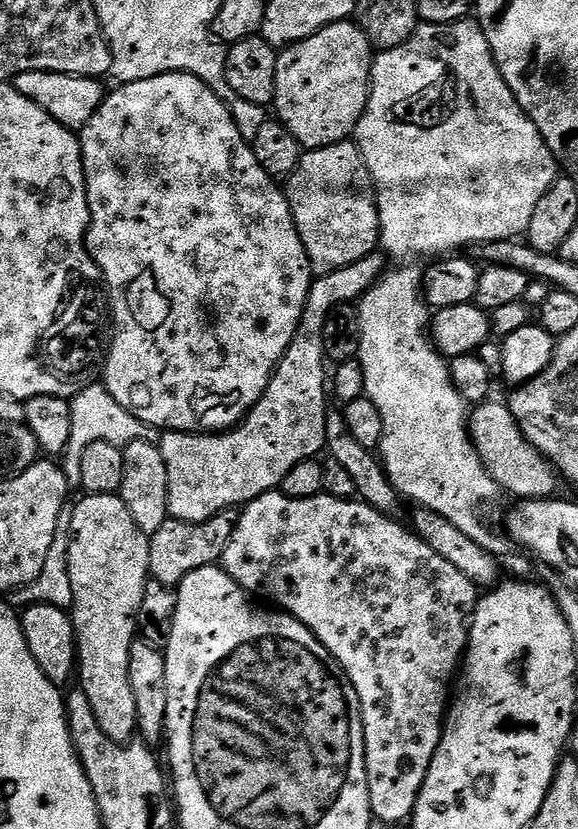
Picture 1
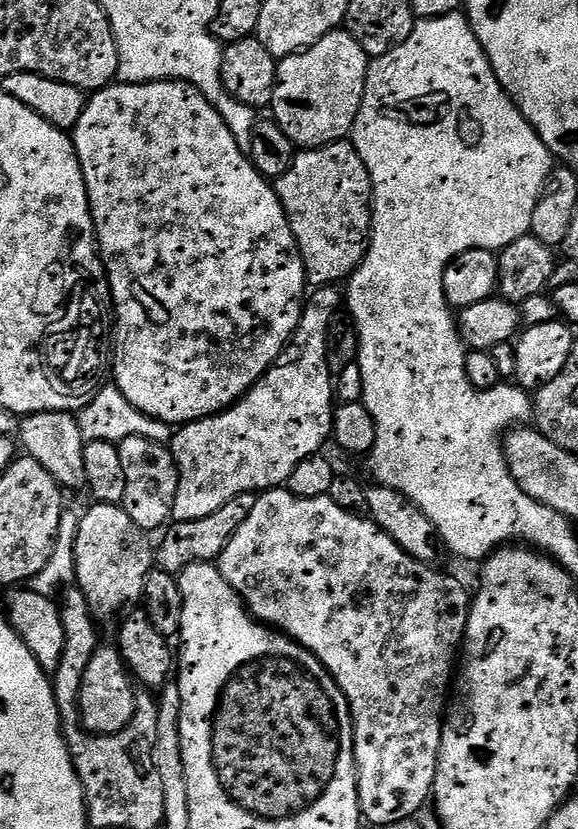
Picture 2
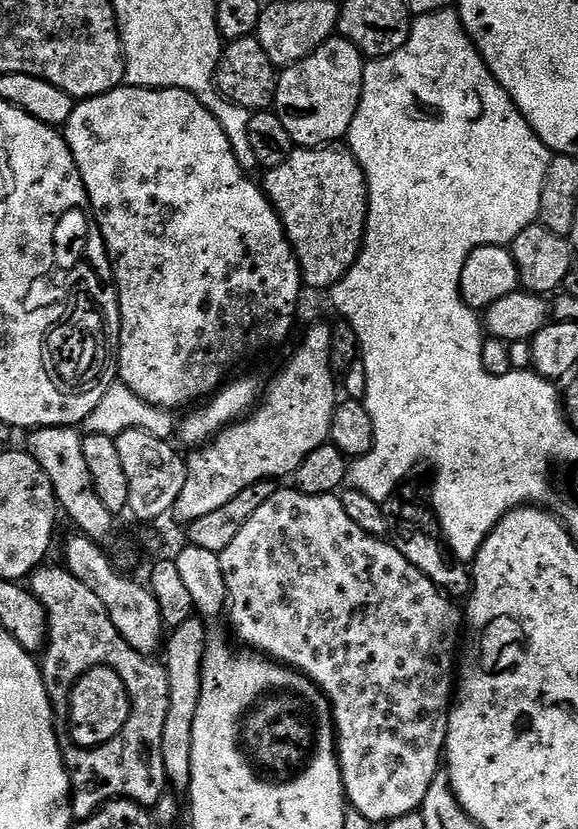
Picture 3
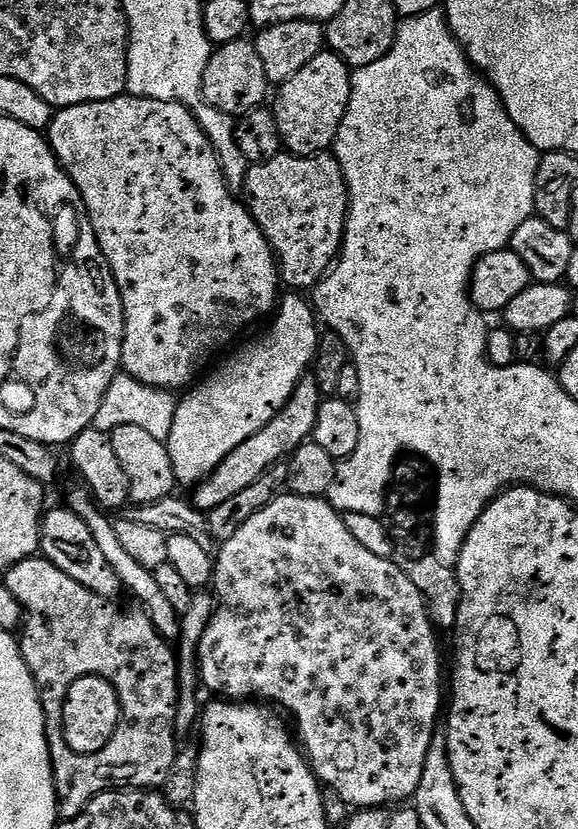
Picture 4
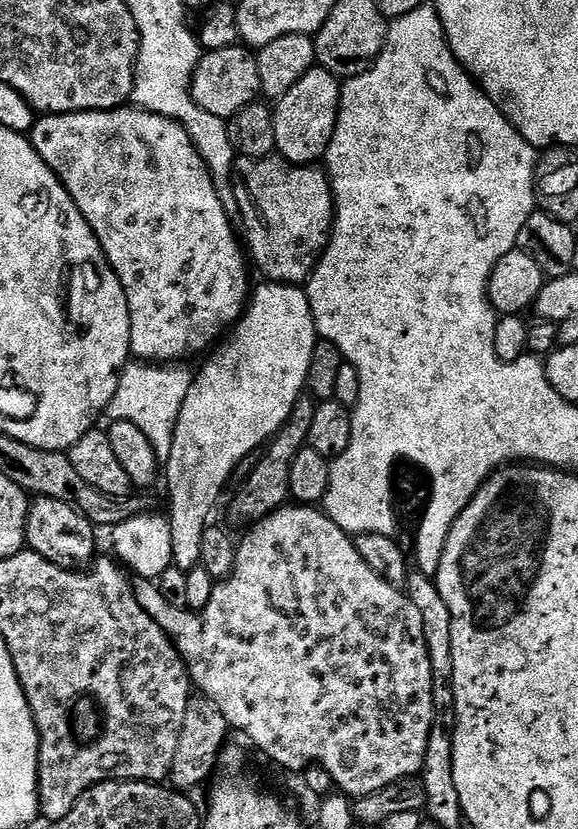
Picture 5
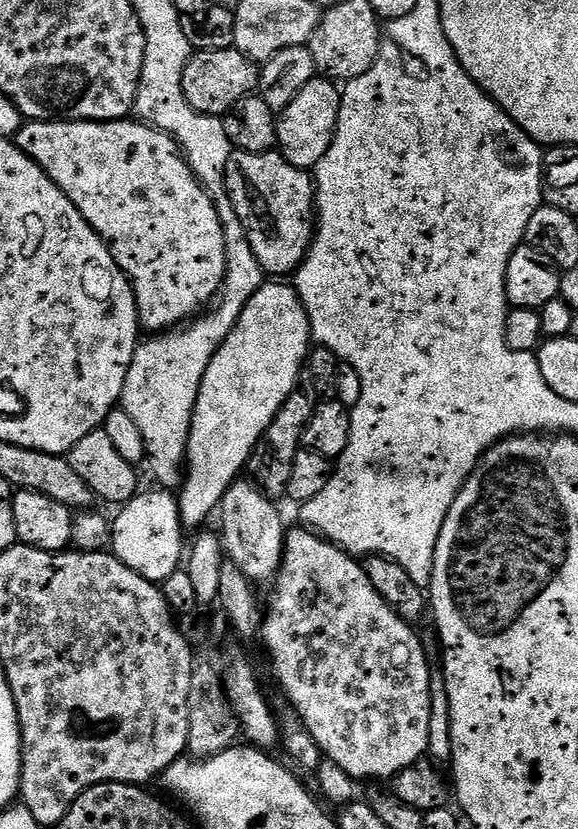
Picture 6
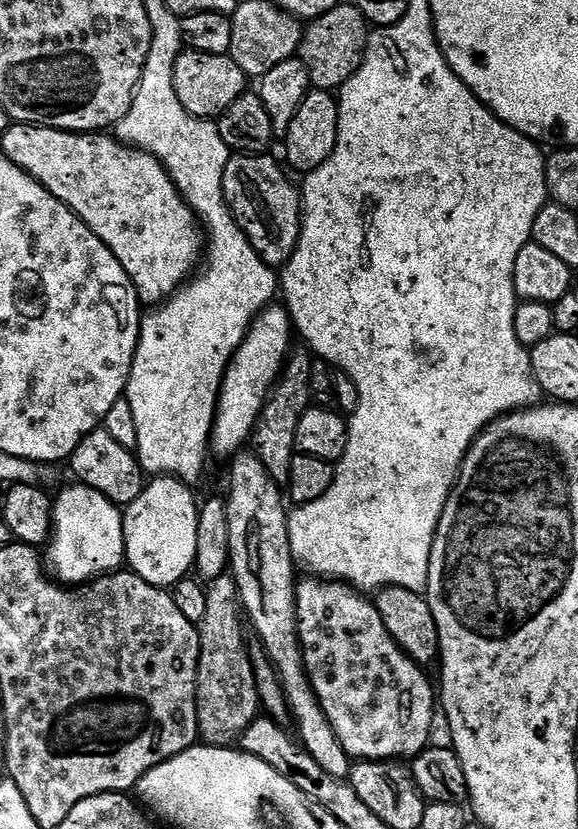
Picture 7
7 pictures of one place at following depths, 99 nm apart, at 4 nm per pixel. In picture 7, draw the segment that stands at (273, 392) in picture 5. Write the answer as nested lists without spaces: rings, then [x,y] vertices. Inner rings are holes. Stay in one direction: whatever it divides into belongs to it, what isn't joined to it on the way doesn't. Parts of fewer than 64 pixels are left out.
[[[283,306],[267,307],[249,326],[220,383],[220,400],[216,403],[216,420],[212,423],[210,445],[215,455],[217,452],[220,456],[232,458],[251,441],[264,403],[271,396],[290,355],[292,336],[294,340],[292,318]]]

